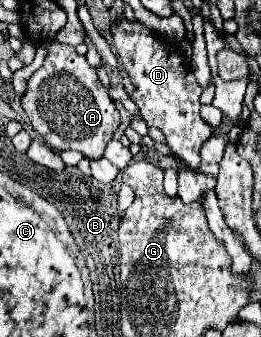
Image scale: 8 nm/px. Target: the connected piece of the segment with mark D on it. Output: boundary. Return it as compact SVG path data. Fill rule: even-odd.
M126 18L118 26L112 26L112 38L120 64L134 84L130 98L140 108L142 118L150 128L164 132L166 144L176 154L176 158L180 158L190 170L196 170L202 162L200 148L212 136L212 128L200 118L202 88L188 64L182 64L176 44L162 40L144 24L130 22Z

